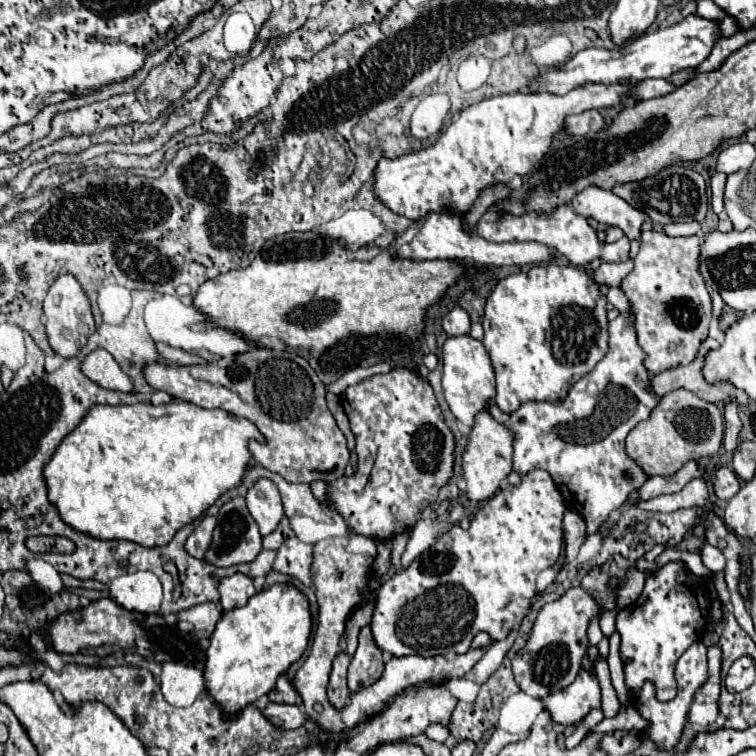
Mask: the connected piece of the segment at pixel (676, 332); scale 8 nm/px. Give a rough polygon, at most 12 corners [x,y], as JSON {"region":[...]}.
{"region":[[644,231],[622,289],[646,367],[696,359],[700,237]]}

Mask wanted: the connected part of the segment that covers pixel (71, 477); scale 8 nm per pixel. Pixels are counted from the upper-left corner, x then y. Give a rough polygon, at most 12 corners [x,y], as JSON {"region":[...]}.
{"region":[[94,405],[44,475],[62,519],[168,545],[250,467],[248,421]]}

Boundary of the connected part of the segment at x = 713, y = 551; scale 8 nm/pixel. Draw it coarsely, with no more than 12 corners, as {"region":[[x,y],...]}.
{"region":[[706,543],[702,563],[712,573],[724,571],[726,559],[720,549]]}

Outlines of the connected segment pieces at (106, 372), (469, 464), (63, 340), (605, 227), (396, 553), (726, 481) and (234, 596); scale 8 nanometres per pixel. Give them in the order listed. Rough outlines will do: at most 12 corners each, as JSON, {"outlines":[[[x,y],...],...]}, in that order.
{"outlines":[[[104,349],[84,359],[82,373],[104,389],[132,393],[130,377]],[[480,413],[462,455],[466,495],[490,499],[512,473],[514,433]],[[62,275],[44,299],[50,347],[76,357],[94,333],[76,277]],[[589,218],[589,225],[596,231],[605,231],[606,241],[612,243],[624,236],[618,227],[598,223]],[[406,532],[392,539],[391,565],[400,567],[408,535]],[[720,467],[714,489],[728,501],[738,493],[740,479],[734,471]],[[234,573],[220,581],[224,611],[242,607],[256,593],[252,579]]]}

